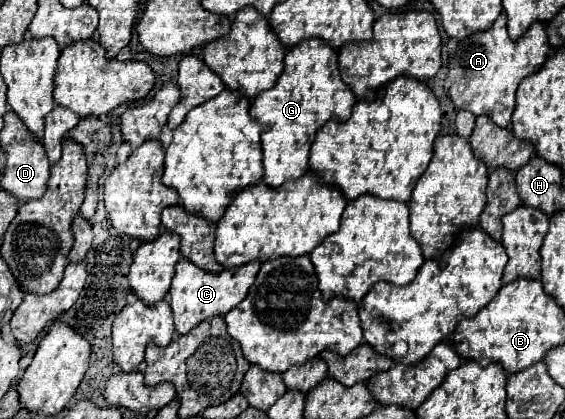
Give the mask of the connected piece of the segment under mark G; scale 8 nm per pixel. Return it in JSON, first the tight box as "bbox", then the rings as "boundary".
{"bbox":[249,39,357,187],"boundary":[[[315,39],[301,41],[297,47],[291,47],[285,55],[285,69],[283,69],[281,77],[277,79],[275,87],[259,93],[259,97],[253,99],[251,109],[249,109],[251,117],[259,125],[265,125],[265,127],[261,127],[261,149],[263,149],[263,167],[265,167],[263,183],[267,183],[269,187],[281,187],[289,179],[303,177],[309,169],[307,161],[309,161],[309,151],[311,151],[315,133],[329,119],[347,121],[355,101],[357,101],[355,95],[351,93],[351,89],[343,83],[343,79],[339,75],[337,53],[331,47],[327,47],[323,41],[315,41]]]}

